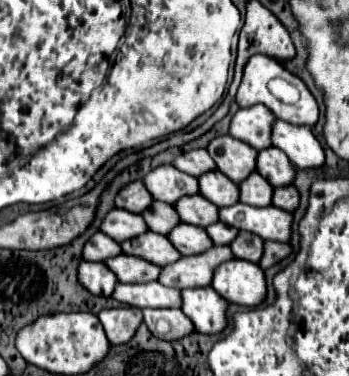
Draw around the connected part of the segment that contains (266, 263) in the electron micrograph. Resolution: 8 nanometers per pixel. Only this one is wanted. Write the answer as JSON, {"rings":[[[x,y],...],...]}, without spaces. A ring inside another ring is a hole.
{"rings":[[[264,241],[264,253],[260,259],[260,267],[268,269],[274,263],[278,263],[280,259],[284,259],[286,255],[290,255],[290,245],[288,243],[276,243],[276,241]]]}

